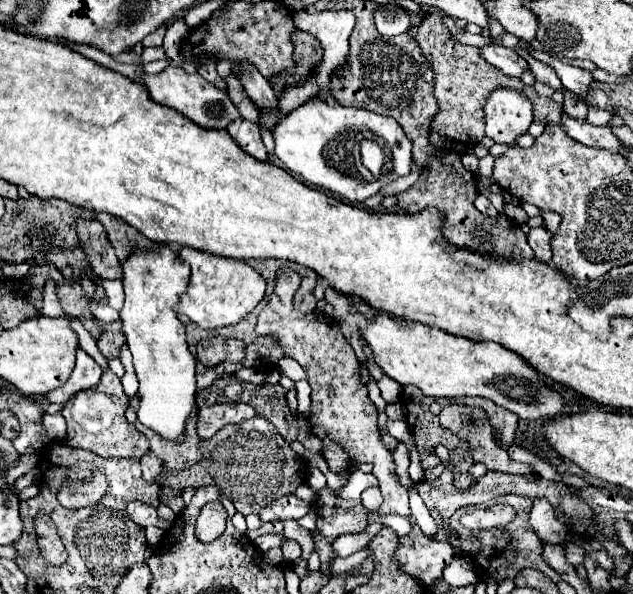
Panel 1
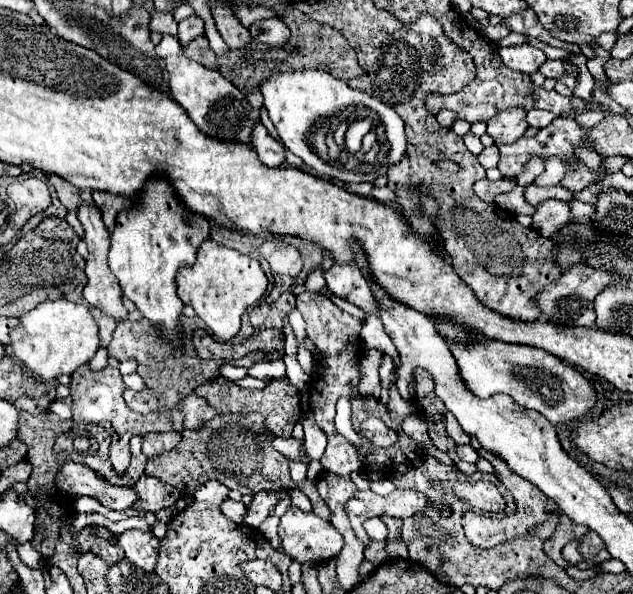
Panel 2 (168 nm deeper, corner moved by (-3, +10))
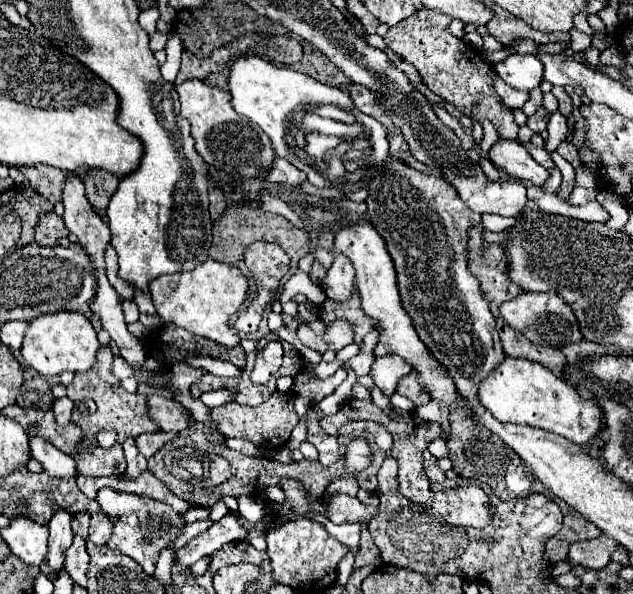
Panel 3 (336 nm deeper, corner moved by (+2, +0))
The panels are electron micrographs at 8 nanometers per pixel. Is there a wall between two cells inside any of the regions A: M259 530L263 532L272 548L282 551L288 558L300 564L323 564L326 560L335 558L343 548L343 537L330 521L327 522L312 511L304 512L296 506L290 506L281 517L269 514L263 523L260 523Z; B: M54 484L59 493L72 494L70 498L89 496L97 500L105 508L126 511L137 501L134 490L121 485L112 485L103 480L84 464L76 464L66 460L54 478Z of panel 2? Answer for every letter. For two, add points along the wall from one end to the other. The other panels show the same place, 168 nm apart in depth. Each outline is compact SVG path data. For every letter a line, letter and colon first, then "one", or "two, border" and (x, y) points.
A: two, border (279, 517), (276, 533), (282, 550)
B: one

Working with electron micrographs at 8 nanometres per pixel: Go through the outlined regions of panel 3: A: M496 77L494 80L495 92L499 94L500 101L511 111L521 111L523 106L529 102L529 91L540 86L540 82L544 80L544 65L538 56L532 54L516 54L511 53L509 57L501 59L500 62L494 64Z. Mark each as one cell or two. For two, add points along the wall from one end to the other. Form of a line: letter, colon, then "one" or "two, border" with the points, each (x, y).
A: two, border (496, 76), (498, 75), (516, 89), (528, 91)

